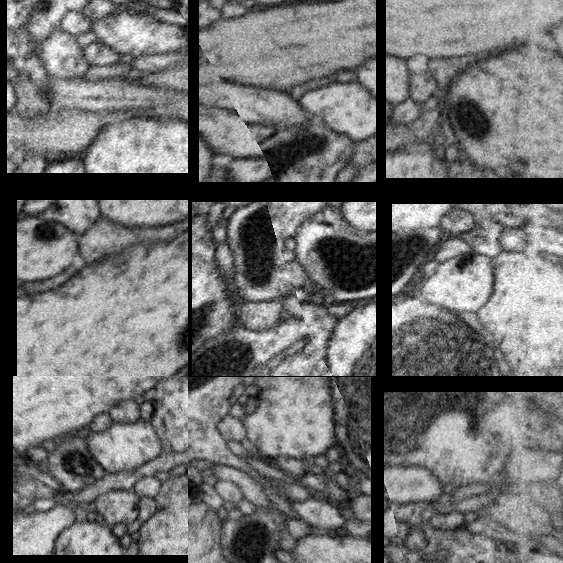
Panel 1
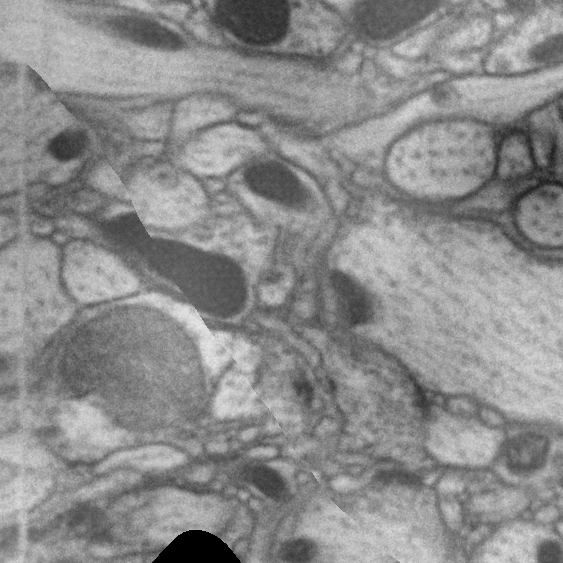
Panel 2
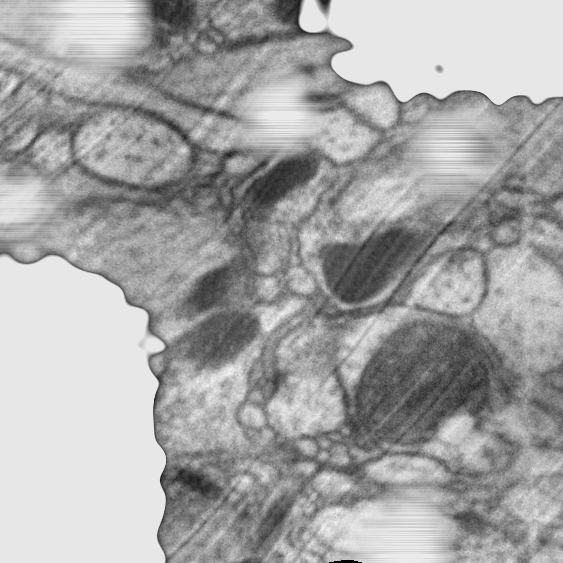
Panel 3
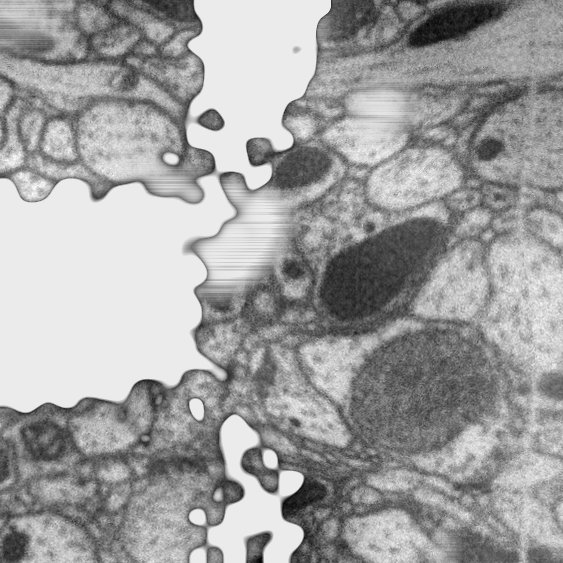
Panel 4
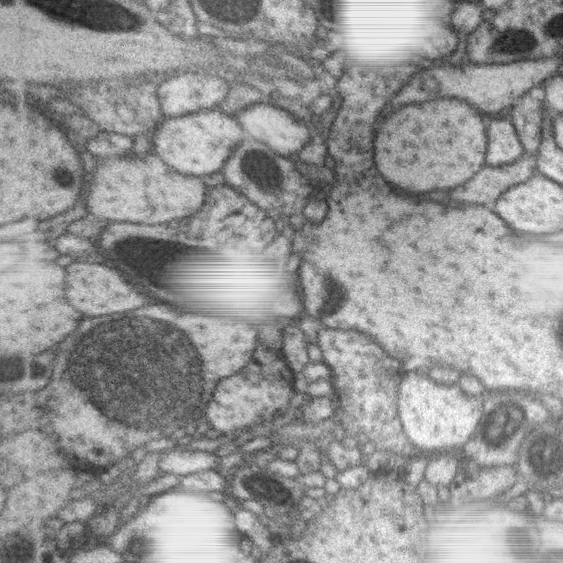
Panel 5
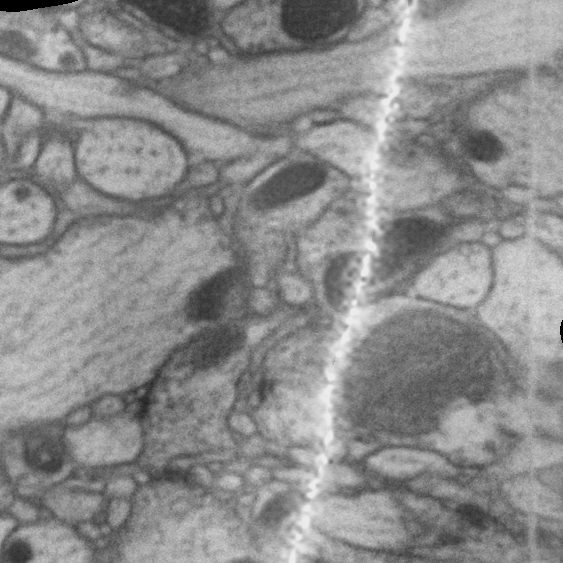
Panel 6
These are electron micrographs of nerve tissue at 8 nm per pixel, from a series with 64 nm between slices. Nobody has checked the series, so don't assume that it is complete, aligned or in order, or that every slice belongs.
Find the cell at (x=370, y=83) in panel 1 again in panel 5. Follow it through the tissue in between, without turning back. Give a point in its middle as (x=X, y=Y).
(x=178, y=94)

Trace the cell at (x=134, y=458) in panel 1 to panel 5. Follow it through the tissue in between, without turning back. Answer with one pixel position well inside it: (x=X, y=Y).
(x=444, y=416)

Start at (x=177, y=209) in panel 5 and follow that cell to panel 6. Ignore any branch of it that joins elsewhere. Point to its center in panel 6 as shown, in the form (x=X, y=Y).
(x=413, y=179)

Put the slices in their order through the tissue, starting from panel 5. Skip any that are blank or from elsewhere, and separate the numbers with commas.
5, 4, 2, 6, 3, 1

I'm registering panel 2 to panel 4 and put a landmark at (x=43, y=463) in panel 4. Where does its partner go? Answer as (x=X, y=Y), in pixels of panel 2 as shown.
(x=524, y=470)

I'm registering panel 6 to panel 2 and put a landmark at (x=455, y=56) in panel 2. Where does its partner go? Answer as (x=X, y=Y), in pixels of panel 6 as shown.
(x=115, y=53)

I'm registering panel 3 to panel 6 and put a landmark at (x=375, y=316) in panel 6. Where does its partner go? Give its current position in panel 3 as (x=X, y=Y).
(x=382, y=326)

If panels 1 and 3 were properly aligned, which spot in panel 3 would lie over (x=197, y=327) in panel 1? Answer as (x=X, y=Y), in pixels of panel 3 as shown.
(x=211, y=292)

